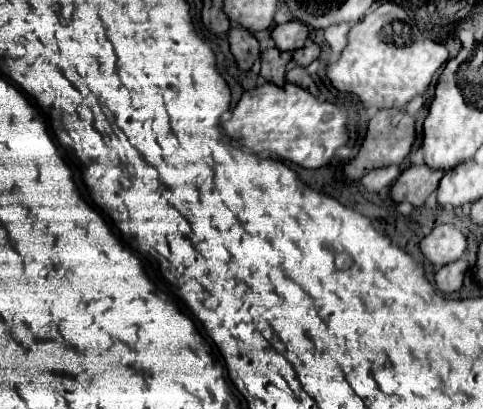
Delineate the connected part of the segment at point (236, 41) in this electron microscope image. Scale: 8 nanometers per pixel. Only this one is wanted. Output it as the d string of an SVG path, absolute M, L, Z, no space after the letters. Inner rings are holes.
M236 25L228 31L228 41L230 41L230 51L232 51L238 67L248 71L252 67L252 63L260 57L258 39L248 29Z

